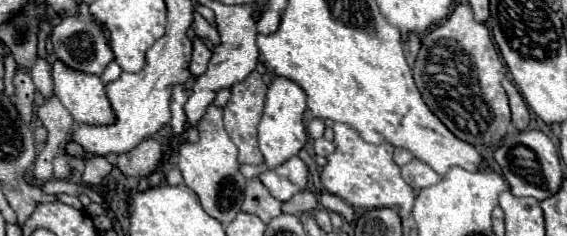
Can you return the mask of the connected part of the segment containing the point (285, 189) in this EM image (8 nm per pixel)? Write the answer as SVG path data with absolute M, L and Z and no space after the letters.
M290 158L276 170L268 170L268 172L260 174L260 180L274 198L278 198L280 202L286 202L294 194L298 194L306 188L308 168L300 158Z

